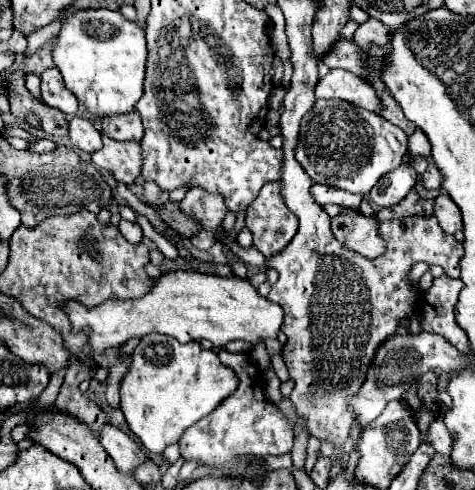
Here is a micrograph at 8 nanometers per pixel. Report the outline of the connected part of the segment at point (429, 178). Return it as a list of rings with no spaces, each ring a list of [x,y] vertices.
[[[433,160],[429,162],[427,170],[423,172],[423,184],[427,190],[441,190],[443,188],[443,174],[439,172],[439,168],[433,164]]]

